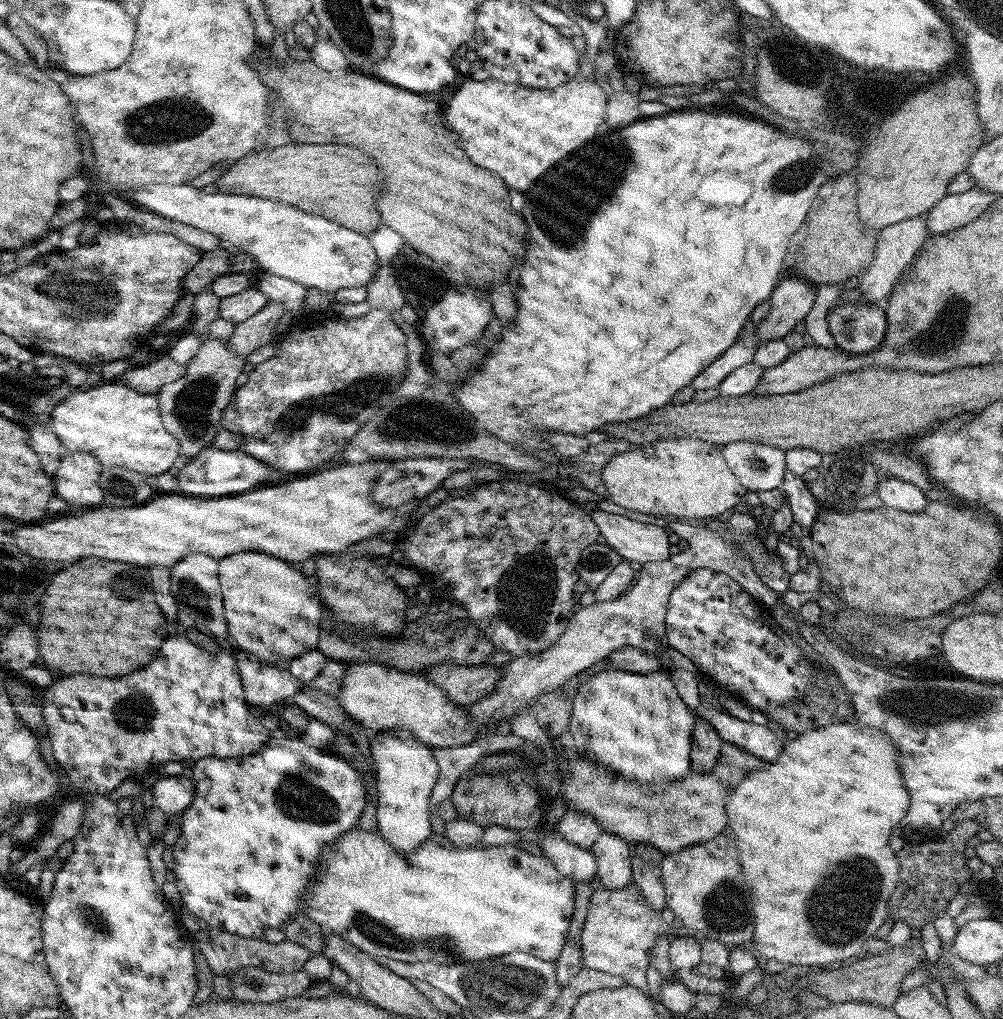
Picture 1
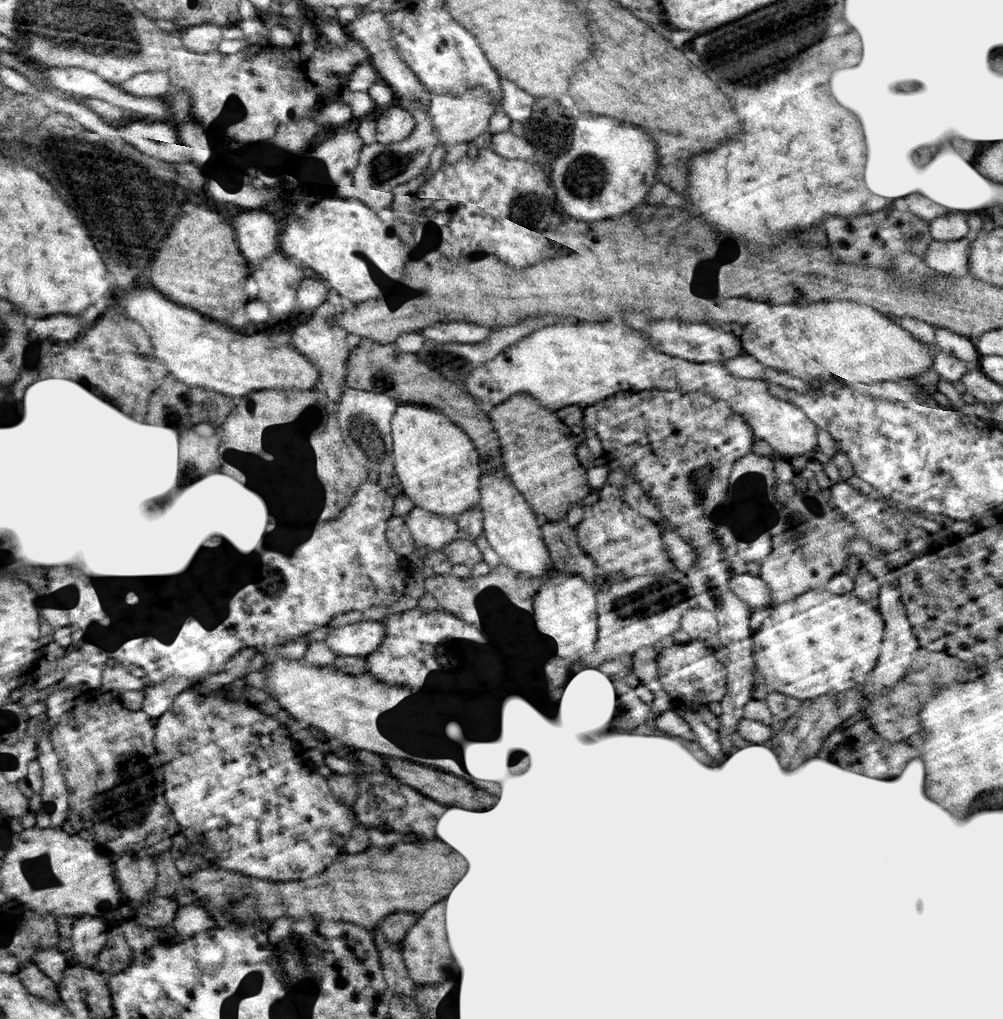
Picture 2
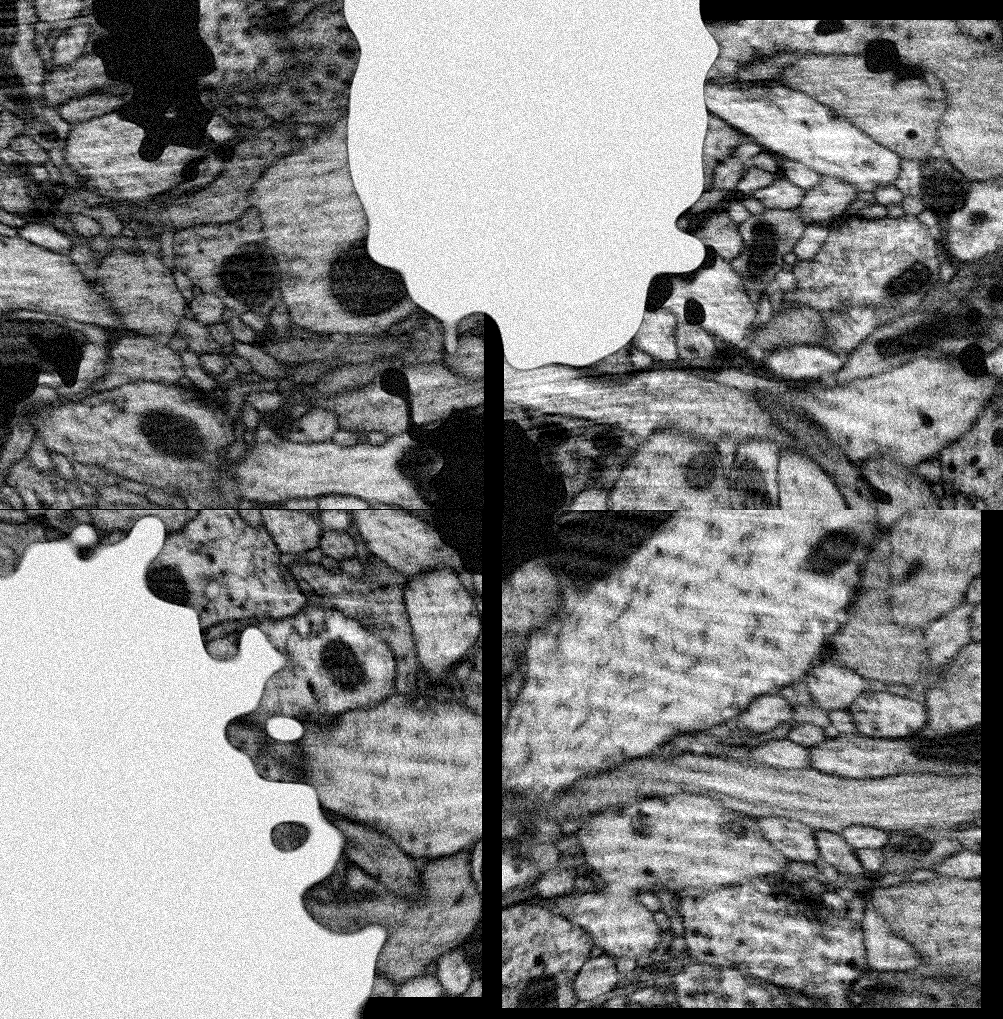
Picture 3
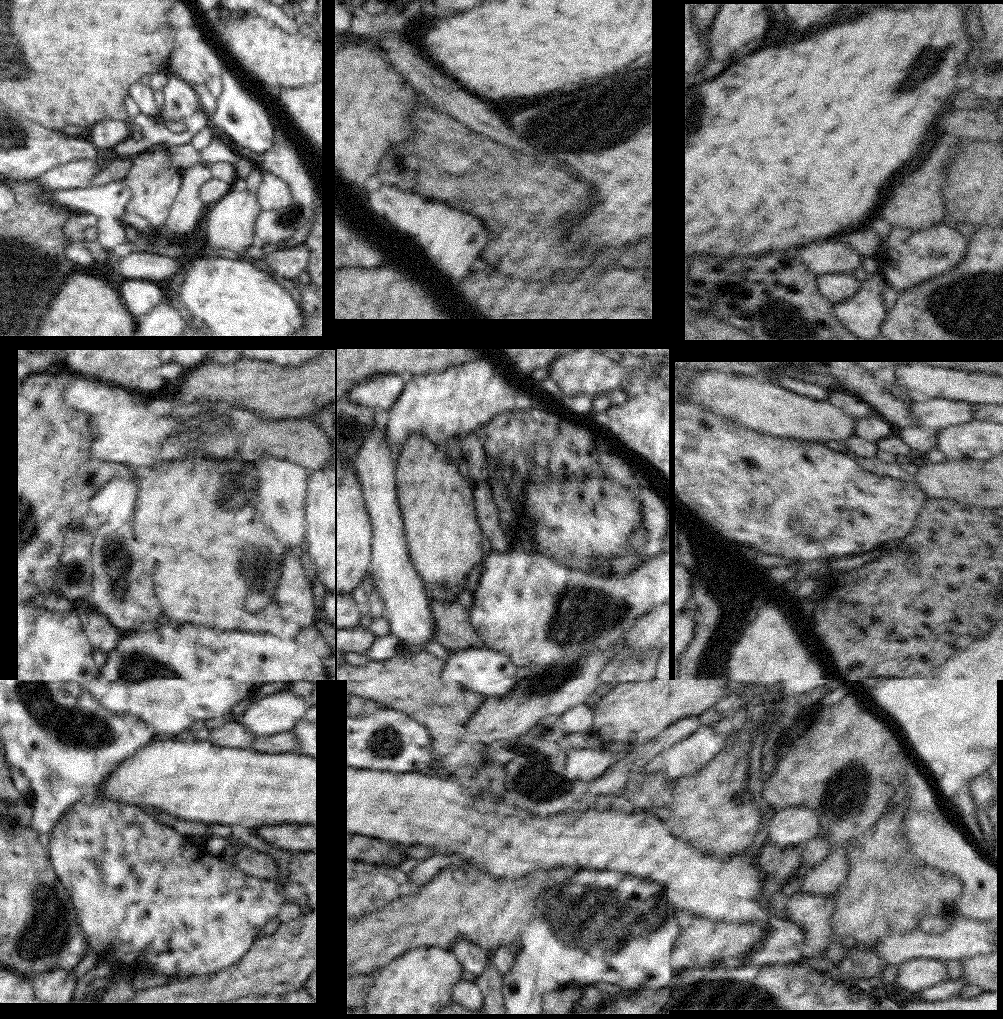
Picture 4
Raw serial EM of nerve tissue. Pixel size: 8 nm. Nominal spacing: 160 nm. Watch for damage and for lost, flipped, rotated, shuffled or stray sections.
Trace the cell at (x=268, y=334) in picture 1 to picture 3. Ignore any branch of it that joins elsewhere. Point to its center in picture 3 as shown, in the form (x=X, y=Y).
(x=825, y=204)

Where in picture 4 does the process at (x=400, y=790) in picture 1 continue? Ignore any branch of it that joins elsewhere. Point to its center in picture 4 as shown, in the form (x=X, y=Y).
(x=475, y=678)

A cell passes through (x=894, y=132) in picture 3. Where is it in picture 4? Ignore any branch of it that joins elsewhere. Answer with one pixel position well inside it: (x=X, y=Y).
(x=347, y=109)

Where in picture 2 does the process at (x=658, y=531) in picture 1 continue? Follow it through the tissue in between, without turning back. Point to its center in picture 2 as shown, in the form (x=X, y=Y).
(x=561, y=365)

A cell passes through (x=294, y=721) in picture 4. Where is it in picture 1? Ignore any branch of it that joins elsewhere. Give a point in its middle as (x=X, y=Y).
(x=172, y=796)

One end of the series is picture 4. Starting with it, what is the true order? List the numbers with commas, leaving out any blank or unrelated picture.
4, 2, 3, 1

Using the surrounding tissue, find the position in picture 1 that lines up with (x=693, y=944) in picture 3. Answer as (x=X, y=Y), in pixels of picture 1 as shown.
(x=682, y=550)

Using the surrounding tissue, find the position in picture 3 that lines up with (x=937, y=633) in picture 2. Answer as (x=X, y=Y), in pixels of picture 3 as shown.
(x=272, y=105)

